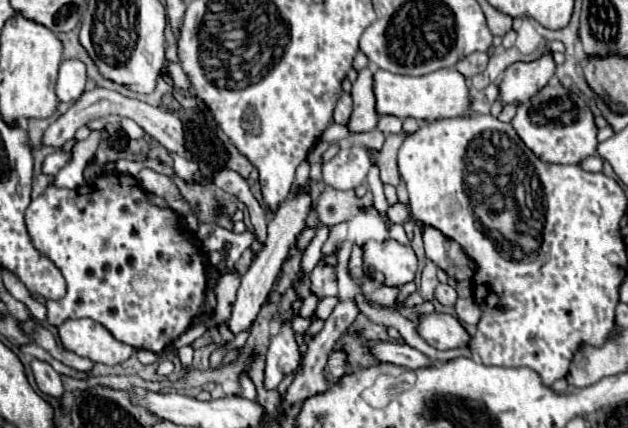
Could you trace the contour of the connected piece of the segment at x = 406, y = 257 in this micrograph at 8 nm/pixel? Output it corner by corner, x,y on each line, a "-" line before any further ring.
388,239
384,243
368,241
362,249
364,253
364,265
360,269
352,271
354,279
362,279
368,275
370,263
384,273
386,285
404,285
408,281
414,281
416,275
416,255
410,247
400,245
394,239

